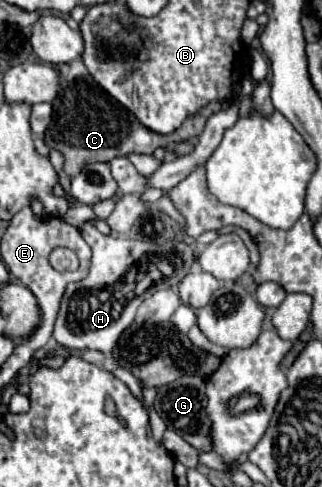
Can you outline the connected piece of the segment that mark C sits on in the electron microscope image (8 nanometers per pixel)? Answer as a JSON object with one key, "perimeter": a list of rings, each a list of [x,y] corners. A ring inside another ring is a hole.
{"perimeter":[[[91,76],[77,78],[61,90],[57,100],[53,102],[53,122],[45,132],[47,146],[63,152],[65,172],[69,176],[79,174],[83,166],[93,162],[111,162],[113,158],[129,154],[153,154],[157,148],[167,148],[177,142],[189,140],[191,136],[199,136],[207,118],[221,110],[219,102],[209,102],[201,112],[189,116],[173,134],[161,136],[147,130],[139,120],[135,120],[135,116],[125,106],[111,98],[103,88],[89,88],[89,78]]]}

